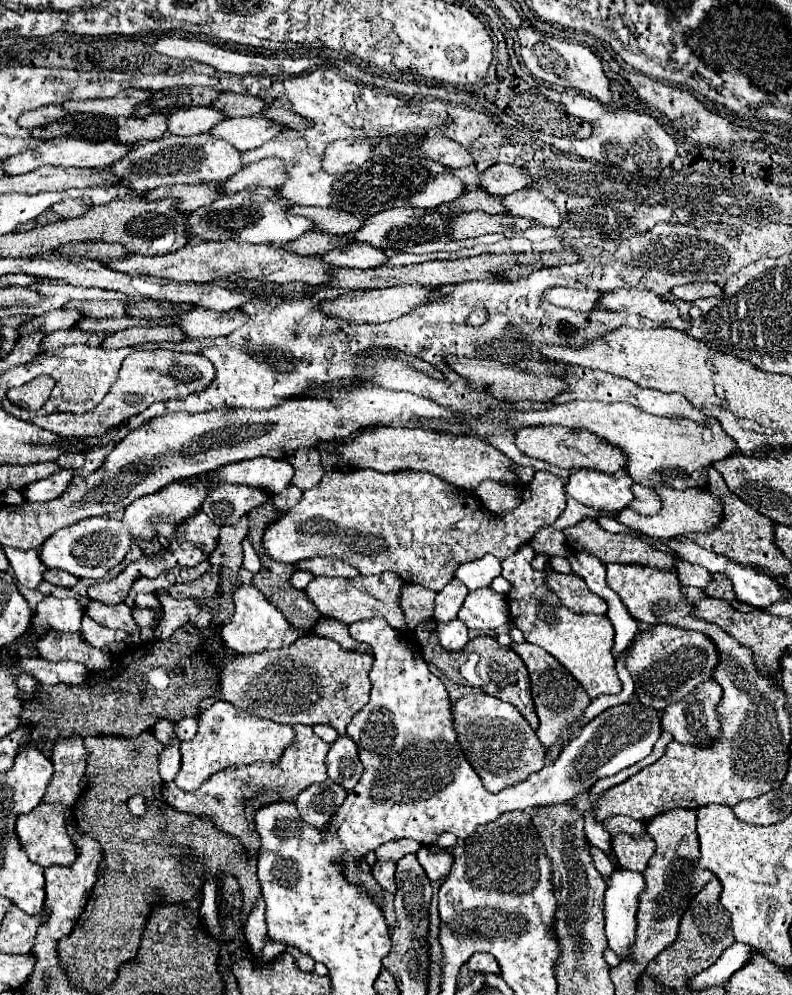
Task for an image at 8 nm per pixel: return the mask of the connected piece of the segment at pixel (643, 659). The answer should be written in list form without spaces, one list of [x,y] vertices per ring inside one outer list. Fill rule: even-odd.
[[[658,624],[652,630],[640,632],[626,654],[626,668],[634,680],[640,702],[656,710],[682,700],[682,696],[690,694],[702,680],[708,680],[714,664],[718,664],[718,654],[714,644],[710,644],[702,632],[682,630],[668,624]]]

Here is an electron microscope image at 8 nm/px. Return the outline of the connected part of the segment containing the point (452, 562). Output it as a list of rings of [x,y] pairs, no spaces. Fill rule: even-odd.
[[[354,470],[348,474],[326,472],[316,488],[302,494],[302,500],[290,508],[282,518],[270,524],[264,532],[262,548],[278,562],[300,562],[316,556],[340,558],[358,568],[362,576],[394,572],[406,584],[420,584],[434,592],[440,592],[450,580],[458,564],[472,562],[484,554],[494,554],[498,560],[514,554],[524,542],[528,542],[536,530],[550,526],[566,508],[564,482],[552,472],[536,472],[534,480],[524,490],[524,502],[508,514],[492,514],[486,510],[474,492],[456,488],[454,484],[440,480],[430,472],[400,470],[394,474],[382,474],[376,470]]]

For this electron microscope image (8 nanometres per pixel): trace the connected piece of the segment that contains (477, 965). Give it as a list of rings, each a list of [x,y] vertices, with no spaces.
[[[474,954],[468,962],[472,972],[490,972],[490,974],[500,974],[500,964],[492,954]]]

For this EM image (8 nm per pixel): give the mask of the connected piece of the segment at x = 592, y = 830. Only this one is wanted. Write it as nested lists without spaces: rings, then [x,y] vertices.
[[[587,811],[584,815],[584,832],[591,845],[601,849],[606,856],[610,856],[610,854],[612,854],[610,834],[604,830],[602,822],[595,820],[591,811]]]

